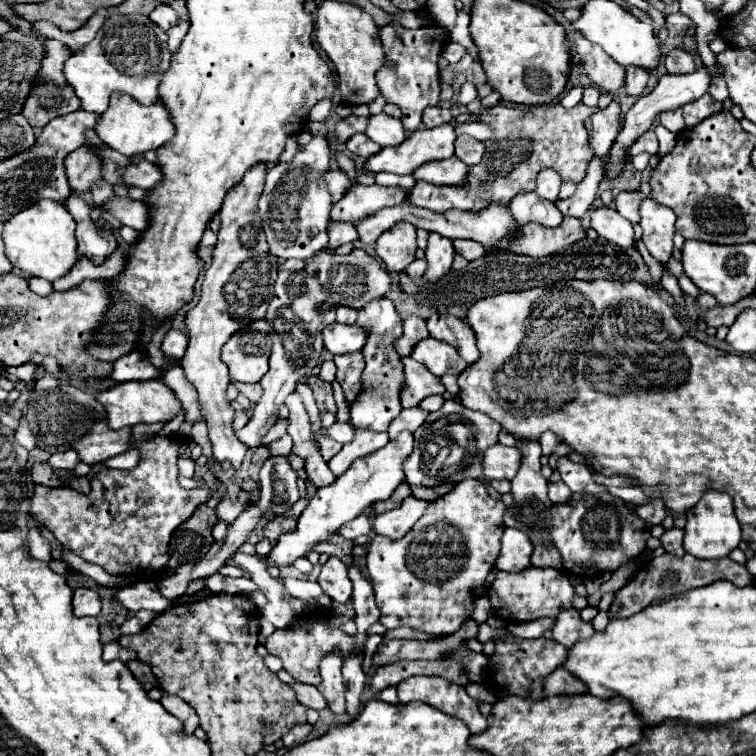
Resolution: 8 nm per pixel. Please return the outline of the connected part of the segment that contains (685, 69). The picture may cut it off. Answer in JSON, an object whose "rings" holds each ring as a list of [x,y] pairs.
{"rings":[[[673,49],[665,57],[665,67],[667,73],[671,75],[683,75],[683,73],[693,73],[701,67],[701,57],[693,51],[685,49]]]}

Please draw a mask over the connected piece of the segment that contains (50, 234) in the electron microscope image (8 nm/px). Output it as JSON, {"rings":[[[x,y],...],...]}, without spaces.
{"rings":[[[37,201],[31,207],[19,211],[9,221],[5,221],[3,243],[7,259],[29,277],[43,277],[47,281],[57,281],[65,277],[73,265],[81,259],[77,253],[77,241],[73,235],[73,217],[57,201]]]}

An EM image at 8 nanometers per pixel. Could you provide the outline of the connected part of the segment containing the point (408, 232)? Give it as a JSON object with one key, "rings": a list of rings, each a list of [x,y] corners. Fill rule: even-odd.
{"rings":[[[401,221],[391,229],[383,231],[377,239],[375,253],[387,265],[389,271],[403,271],[411,261],[415,261],[417,235],[415,227]]]}

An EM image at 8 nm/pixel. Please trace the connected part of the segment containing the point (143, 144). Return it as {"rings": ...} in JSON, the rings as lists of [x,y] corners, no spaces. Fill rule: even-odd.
{"rings":[[[117,91],[111,95],[109,109],[101,115],[101,119],[95,127],[95,133],[107,147],[119,151],[121,155],[133,157],[137,153],[149,151],[149,149],[159,149],[167,141],[171,141],[175,135],[175,125],[171,121],[169,109],[161,101],[153,103],[153,105],[141,105],[135,97]]]}

